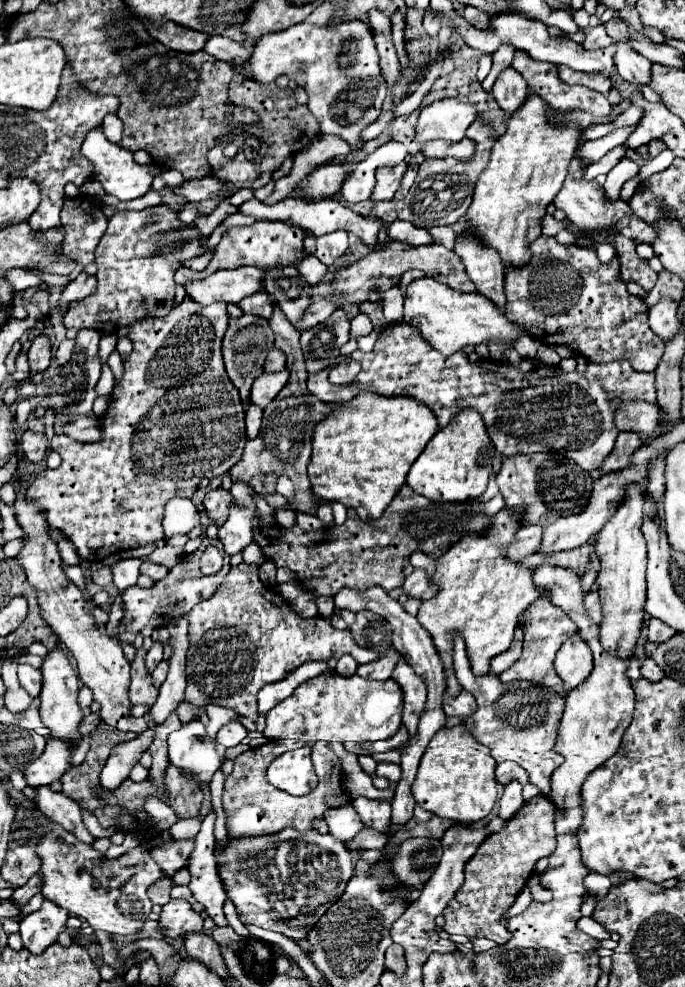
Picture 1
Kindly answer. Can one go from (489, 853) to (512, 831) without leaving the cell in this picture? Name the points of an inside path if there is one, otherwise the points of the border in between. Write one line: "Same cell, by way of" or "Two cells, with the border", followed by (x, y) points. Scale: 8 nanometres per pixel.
Same cell, by way of (497, 838)

